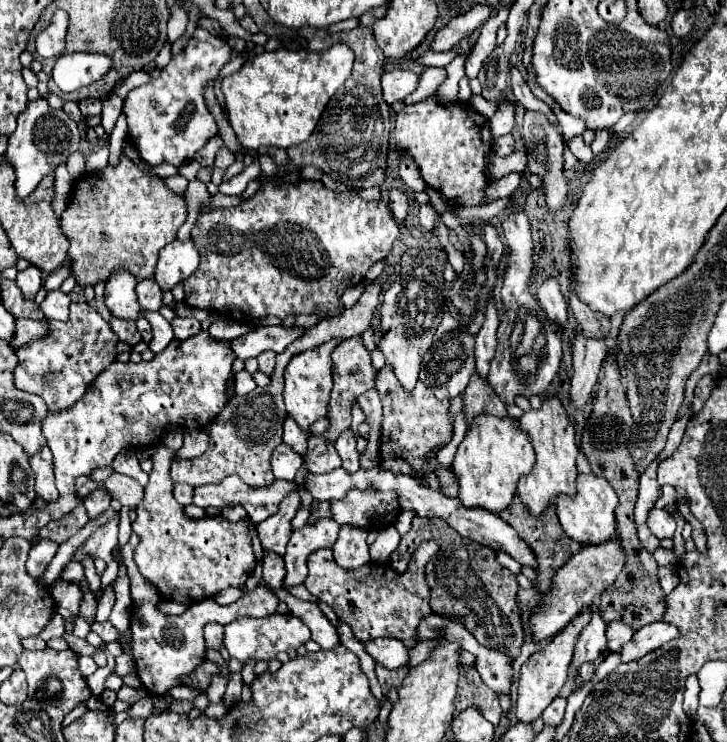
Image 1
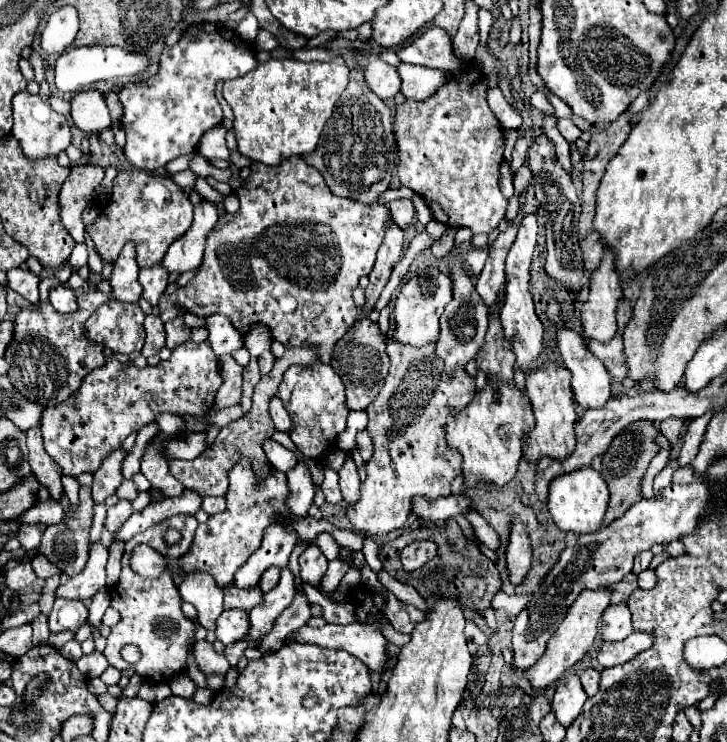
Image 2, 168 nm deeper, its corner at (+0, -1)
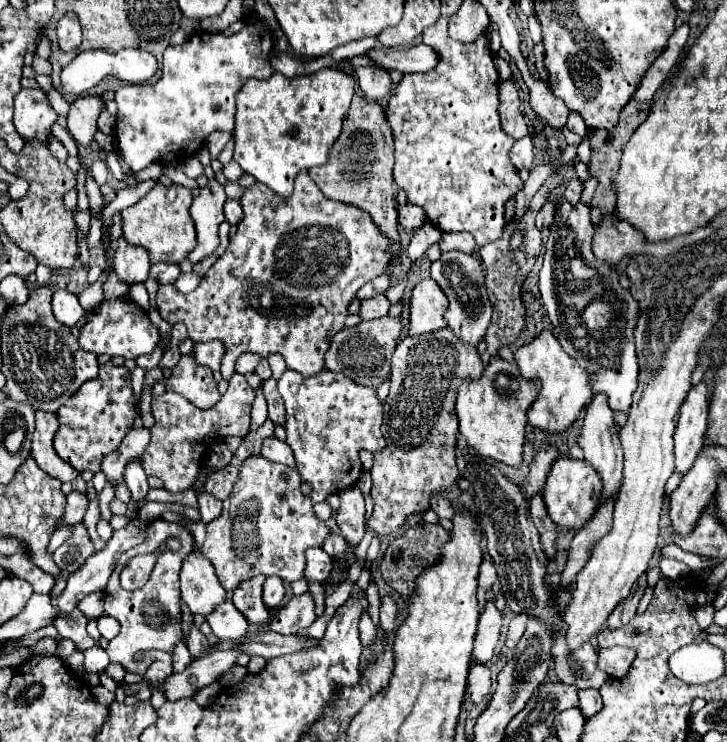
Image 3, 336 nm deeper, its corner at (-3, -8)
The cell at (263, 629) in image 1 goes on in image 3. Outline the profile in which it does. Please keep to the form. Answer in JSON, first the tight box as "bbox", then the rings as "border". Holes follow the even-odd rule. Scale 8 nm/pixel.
{"bbox":[206,599,248,639],"border":[[[230,599],[220,603],[212,613],[208,613],[206,621],[210,623],[212,633],[218,639],[236,639],[248,631],[248,623],[244,621],[244,615],[232,605]]]}

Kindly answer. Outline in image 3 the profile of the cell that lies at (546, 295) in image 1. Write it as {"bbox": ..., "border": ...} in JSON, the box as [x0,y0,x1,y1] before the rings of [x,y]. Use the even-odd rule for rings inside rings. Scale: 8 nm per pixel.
{"bbox":[578,395,622,503],"border":[[[594,395],[592,403],[586,407],[584,427],[578,437],[578,445],[584,451],[584,459],[598,471],[602,479],[602,495],[600,503],[606,503],[608,499],[616,499],[616,491],[620,487],[622,479],[622,453],[620,453],[620,439],[618,439],[618,427],[612,421],[612,409],[608,409],[608,403],[604,397]]]}

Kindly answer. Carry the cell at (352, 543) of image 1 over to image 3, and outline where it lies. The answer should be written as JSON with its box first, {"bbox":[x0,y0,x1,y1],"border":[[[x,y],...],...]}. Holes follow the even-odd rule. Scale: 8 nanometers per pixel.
{"bbox":[270,593,316,635],"border":[[[304,593],[300,597],[292,597],[286,605],[282,605],[270,621],[270,629],[284,633],[284,635],[294,635],[296,631],[308,627],[316,615],[314,615],[314,599],[310,593]]]}

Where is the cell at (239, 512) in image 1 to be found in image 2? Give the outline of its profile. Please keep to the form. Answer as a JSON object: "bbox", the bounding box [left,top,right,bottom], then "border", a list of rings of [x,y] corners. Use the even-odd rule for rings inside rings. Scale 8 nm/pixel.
{"bbox":[201,496,227,514],"border":[[[205,496],[203,498],[203,506],[201,506],[207,514],[217,514],[217,512],[223,512],[227,508],[227,502],[225,498],[215,498],[215,496]]]}

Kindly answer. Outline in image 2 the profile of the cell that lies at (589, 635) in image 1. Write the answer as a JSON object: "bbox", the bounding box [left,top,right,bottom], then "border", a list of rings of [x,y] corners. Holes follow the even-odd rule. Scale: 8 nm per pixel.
{"bbox":[551,674,587,726],"border":[[[565,674],[555,688],[551,708],[557,714],[557,720],[563,726],[569,726],[579,716],[585,700],[587,700],[587,694],[579,682],[579,676],[577,674],[573,674],[573,676]]]}

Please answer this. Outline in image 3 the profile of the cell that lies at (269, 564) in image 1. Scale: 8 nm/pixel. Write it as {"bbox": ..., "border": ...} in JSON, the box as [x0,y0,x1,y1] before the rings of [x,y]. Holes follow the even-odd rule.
{"bbox":[262,577,284,609],"border":[[[268,577],[262,585],[262,597],[268,609],[274,609],[276,605],[282,603],[284,599],[284,583],[280,581],[280,577]]]}

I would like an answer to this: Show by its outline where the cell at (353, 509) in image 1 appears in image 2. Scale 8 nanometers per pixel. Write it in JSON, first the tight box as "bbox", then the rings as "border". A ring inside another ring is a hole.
{"bbox":[345,342,475,536],"border":[[[387,342],[387,354],[391,360],[389,376],[377,398],[367,406],[369,416],[369,436],[373,440],[375,452],[367,462],[367,478],[361,486],[361,498],[345,510],[349,522],[355,530],[367,536],[381,536],[401,528],[411,514],[411,498],[417,494],[425,494],[429,498],[451,496],[451,482],[461,474],[461,456],[455,450],[449,450],[445,442],[445,422],[447,416],[455,416],[467,408],[469,398],[475,396],[475,380],[469,374],[457,374],[457,378],[449,378],[437,358],[433,358],[435,346],[401,350],[395,342]]]}

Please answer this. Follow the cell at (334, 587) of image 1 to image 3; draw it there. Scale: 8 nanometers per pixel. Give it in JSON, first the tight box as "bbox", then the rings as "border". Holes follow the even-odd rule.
{"bbox":[304,547,332,583],"border":[[[312,547],[305,552],[305,558],[308,565],[306,565],[304,577],[322,583],[324,577],[328,577],[332,571],[331,556],[322,551],[321,547]]]}

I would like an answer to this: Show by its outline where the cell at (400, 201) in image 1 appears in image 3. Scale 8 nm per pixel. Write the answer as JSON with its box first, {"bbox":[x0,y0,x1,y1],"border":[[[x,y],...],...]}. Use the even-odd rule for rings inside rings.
{"bbox":[398,205,426,229],"border":[[[398,205],[398,223],[404,229],[420,229],[426,223],[426,213],[418,205]]]}

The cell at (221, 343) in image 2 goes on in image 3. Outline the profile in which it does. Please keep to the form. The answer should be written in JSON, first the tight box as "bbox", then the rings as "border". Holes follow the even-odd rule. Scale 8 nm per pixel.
{"bbox":[192,341,224,383],"border":[[[210,341],[210,343],[194,343],[192,353],[194,361],[198,365],[210,367],[214,371],[214,379],[216,383],[220,381],[220,357],[224,357],[224,347],[220,345],[220,341]]]}

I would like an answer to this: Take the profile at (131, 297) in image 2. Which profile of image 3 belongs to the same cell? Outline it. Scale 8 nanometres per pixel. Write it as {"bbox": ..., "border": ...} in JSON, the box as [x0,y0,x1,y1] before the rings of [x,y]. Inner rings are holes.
{"bbox":[114,237,150,285],"border":[[[120,237],[118,249],[114,253],[114,273],[130,285],[144,283],[148,279],[148,269],[150,269],[148,249],[130,245],[124,237]]]}

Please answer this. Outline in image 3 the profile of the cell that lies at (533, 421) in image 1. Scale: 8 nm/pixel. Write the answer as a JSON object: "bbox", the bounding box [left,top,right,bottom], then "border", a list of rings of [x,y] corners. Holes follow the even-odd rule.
{"bbox":[514,331,592,431],"border":[[[540,331],[528,345],[514,351],[516,365],[520,367],[522,377],[538,379],[540,389],[534,403],[528,409],[528,421],[532,427],[540,427],[544,431],[564,431],[568,429],[576,417],[580,415],[586,401],[592,397],[592,389],[588,383],[588,371],[576,363],[568,353],[564,353],[562,345],[550,331]]]}

